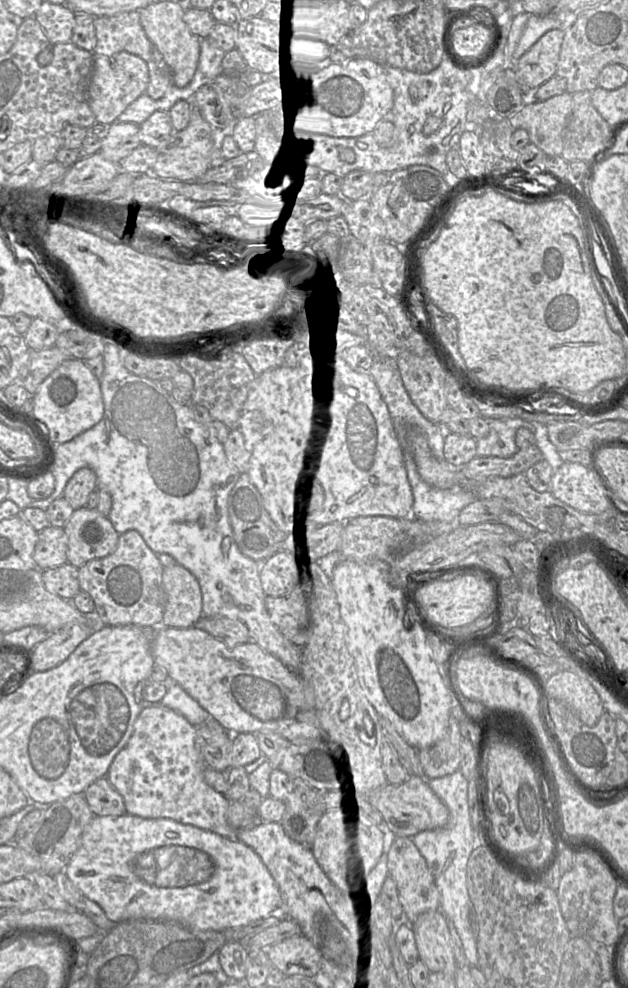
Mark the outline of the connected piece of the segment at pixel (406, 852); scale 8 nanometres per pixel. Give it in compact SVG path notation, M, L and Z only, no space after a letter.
M395 837L387 852L387 868L389 877L396 883L399 900L409 923L425 912L439 910L439 893L434 877L412 838Z

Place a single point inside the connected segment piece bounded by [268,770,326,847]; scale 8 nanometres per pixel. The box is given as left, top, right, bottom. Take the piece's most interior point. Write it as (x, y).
(304, 805)

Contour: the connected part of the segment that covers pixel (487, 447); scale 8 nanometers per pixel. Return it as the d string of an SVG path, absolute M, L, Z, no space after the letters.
M520 418L489 420L488 435L476 439L477 456L509 458L519 450L515 443L516 431L521 427L534 429L533 423Z

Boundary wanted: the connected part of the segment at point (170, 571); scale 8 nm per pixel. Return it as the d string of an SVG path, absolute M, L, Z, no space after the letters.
M164 567L165 610L161 626L188 628L202 617L202 593L197 578L185 567Z

